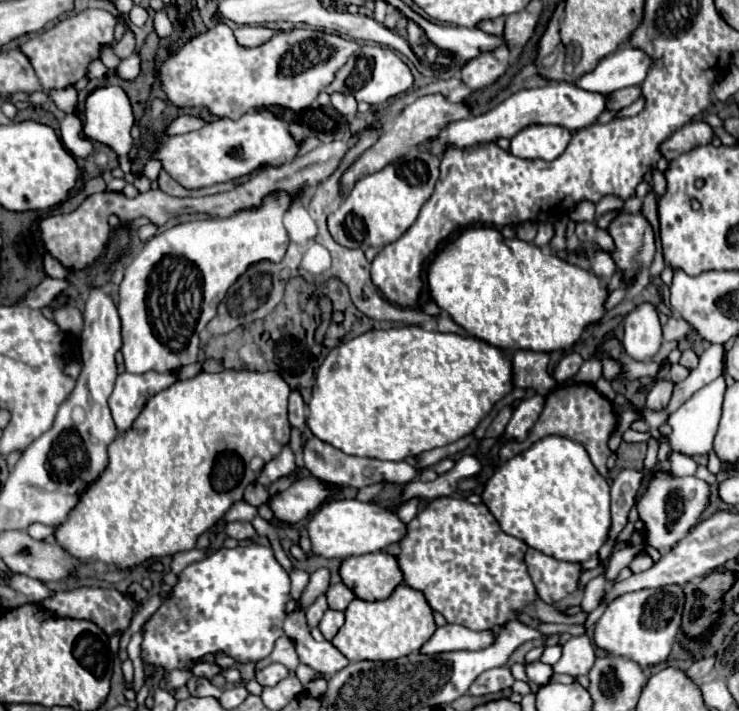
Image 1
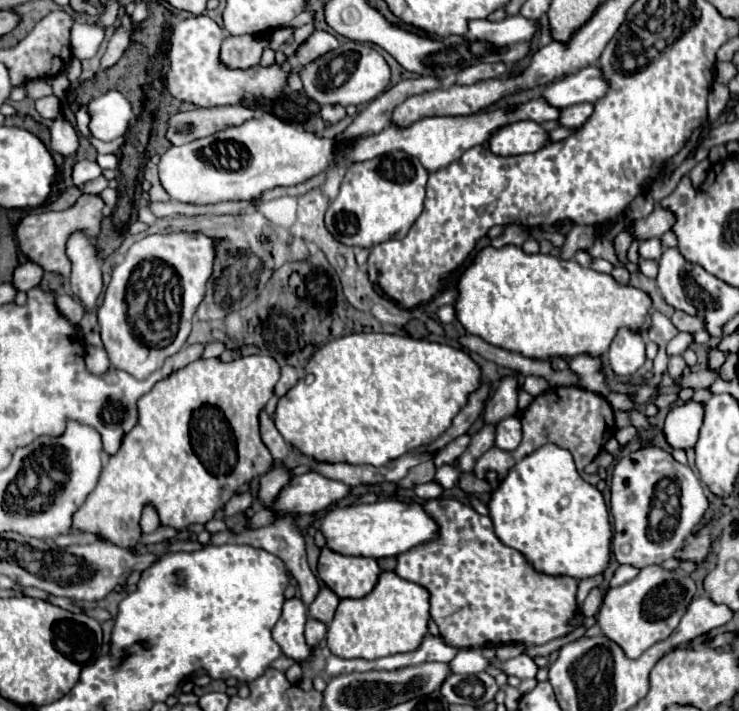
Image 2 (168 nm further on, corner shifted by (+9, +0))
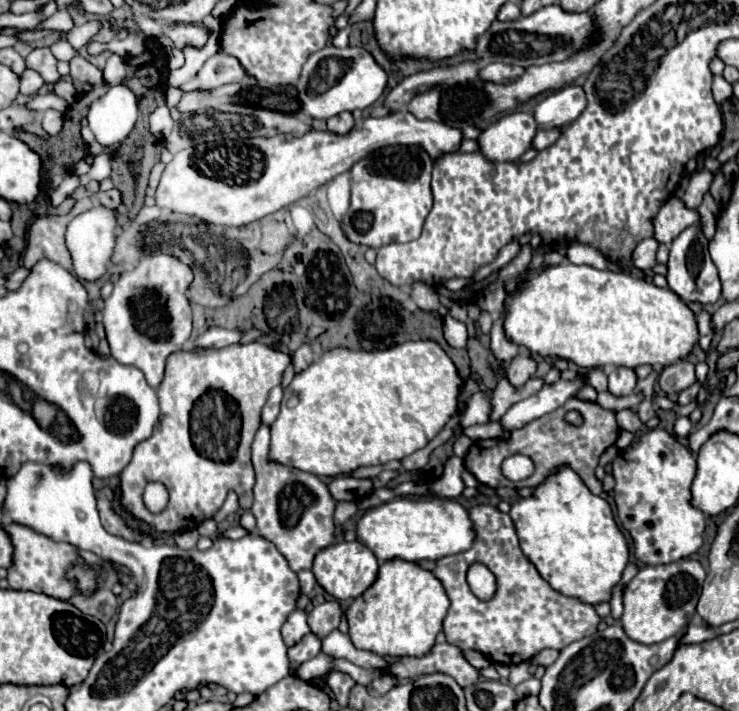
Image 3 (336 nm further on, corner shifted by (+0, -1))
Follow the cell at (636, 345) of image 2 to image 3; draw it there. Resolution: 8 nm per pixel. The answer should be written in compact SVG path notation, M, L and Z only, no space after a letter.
M615 368L613 372L609 372L609 384L607 390L613 396L629 396L635 388L635 372L631 368Z

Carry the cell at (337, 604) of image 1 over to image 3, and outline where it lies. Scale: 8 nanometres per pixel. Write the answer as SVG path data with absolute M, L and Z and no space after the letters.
M337 600L323 602L309 612L309 628L319 640L323 640L331 630L335 630L339 626L339 620L341 620L341 608Z

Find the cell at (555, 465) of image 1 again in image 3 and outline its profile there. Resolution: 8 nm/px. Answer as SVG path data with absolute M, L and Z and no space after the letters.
M559 468L557 474L551 474L535 488L533 496L515 502L509 514L515 522L523 554L553 590L591 606L611 600L611 592L619 584L621 574L629 564L629 546L623 532L615 524L611 506L603 498L591 494L571 468Z

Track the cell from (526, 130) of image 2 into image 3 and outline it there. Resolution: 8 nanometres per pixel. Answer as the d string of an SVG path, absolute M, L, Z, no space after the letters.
M507 114L479 134L479 152L491 162L515 162L531 148L535 132L537 128L535 120L531 120L531 114Z

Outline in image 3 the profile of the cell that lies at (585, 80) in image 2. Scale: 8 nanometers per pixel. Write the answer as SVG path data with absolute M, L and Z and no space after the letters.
M565 86L553 94L549 94L543 102L533 108L533 120L537 128L561 128L571 124L579 112L587 106L587 98L583 96L581 86Z

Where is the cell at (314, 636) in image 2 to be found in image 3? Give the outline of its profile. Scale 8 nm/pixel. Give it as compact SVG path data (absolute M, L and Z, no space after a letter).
M307 634L295 646L291 646L287 650L287 656L289 656L291 662L301 664L301 662L305 662L309 658L315 658L319 652L321 652L321 640L315 634Z

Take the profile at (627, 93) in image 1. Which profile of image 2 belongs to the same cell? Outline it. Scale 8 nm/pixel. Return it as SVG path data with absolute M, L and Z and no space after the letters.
M578 103L562 109L560 123L564 127L582 127L592 113L594 113L594 103Z

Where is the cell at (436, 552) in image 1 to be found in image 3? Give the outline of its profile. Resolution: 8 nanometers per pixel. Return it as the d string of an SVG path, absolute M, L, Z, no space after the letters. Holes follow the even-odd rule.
M475 506L469 512L471 512L471 520L475 520L475 534L477 534L473 548L469 548L467 552L461 552L459 556L447 556L443 560L437 560L437 568L433 570L433 574L441 580L443 588L447 590L447 596L451 600L451 606L443 620L443 634L447 636L449 644L459 646L461 650L477 650L477 652L485 654L491 662L513 666L513 664L531 660L535 654L539 654L545 648L563 650L567 644L597 632L601 618L597 616L595 608L589 604L583 604L575 598L555 592L539 576L535 566L525 558L525 554L519 548L517 532L515 532L515 526L513 526L513 520L509 514L499 512L495 506ZM473 562L483 562L497 578L497 592L495 592L493 600L489 600L489 602L481 602L469 590L469 584L465 582L465 572Z

